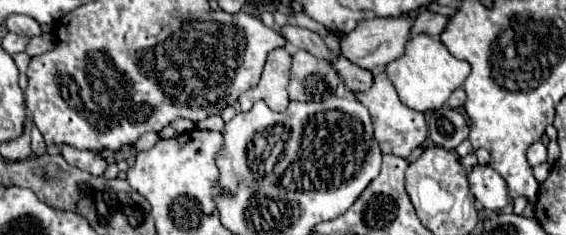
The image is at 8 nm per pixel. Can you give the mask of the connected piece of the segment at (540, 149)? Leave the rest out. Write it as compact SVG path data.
M535 143L529 147L527 151L527 159L531 165L539 165L539 163L545 163L547 161L547 147L543 143Z

